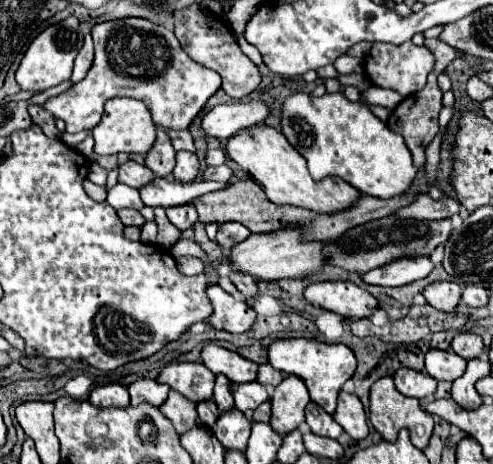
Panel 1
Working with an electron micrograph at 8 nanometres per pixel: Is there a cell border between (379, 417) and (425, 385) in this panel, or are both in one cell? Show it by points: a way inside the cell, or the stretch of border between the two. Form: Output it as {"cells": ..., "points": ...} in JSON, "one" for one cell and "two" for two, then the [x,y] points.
{"cells":"two","points":[[393,376],[394,385],[402,395],[405,395],[406,397],[413,397],[419,400]]}

